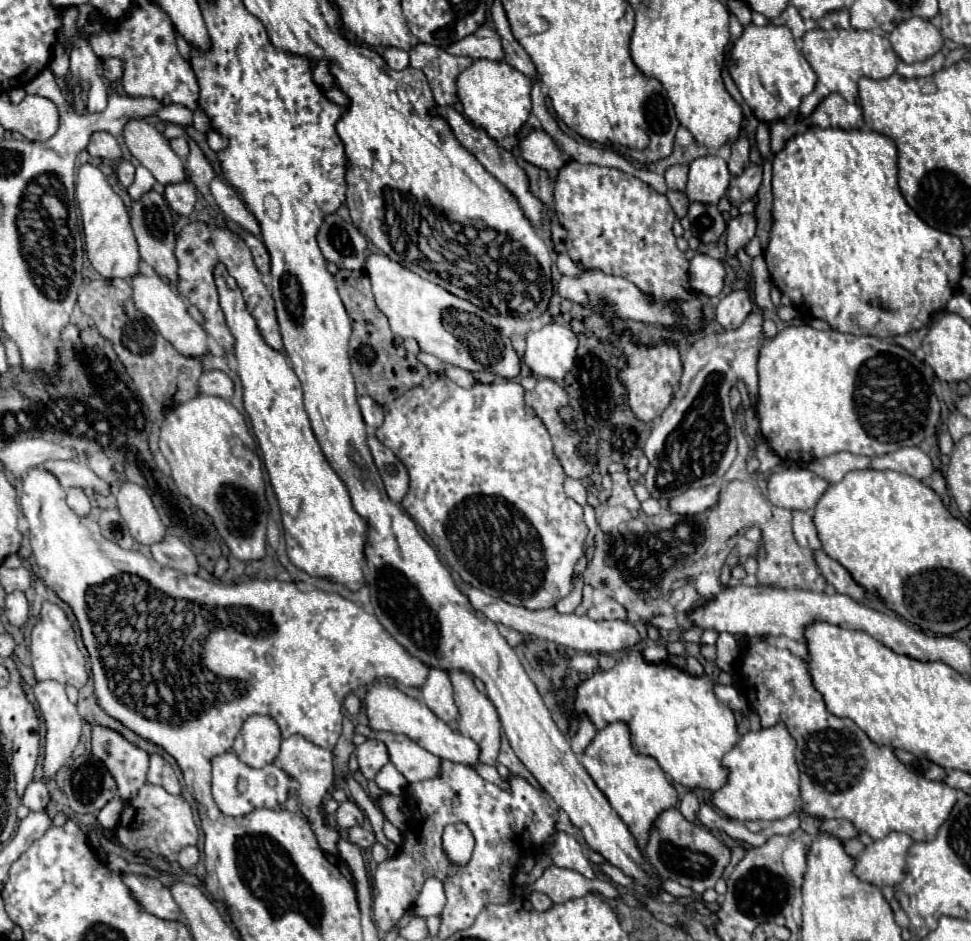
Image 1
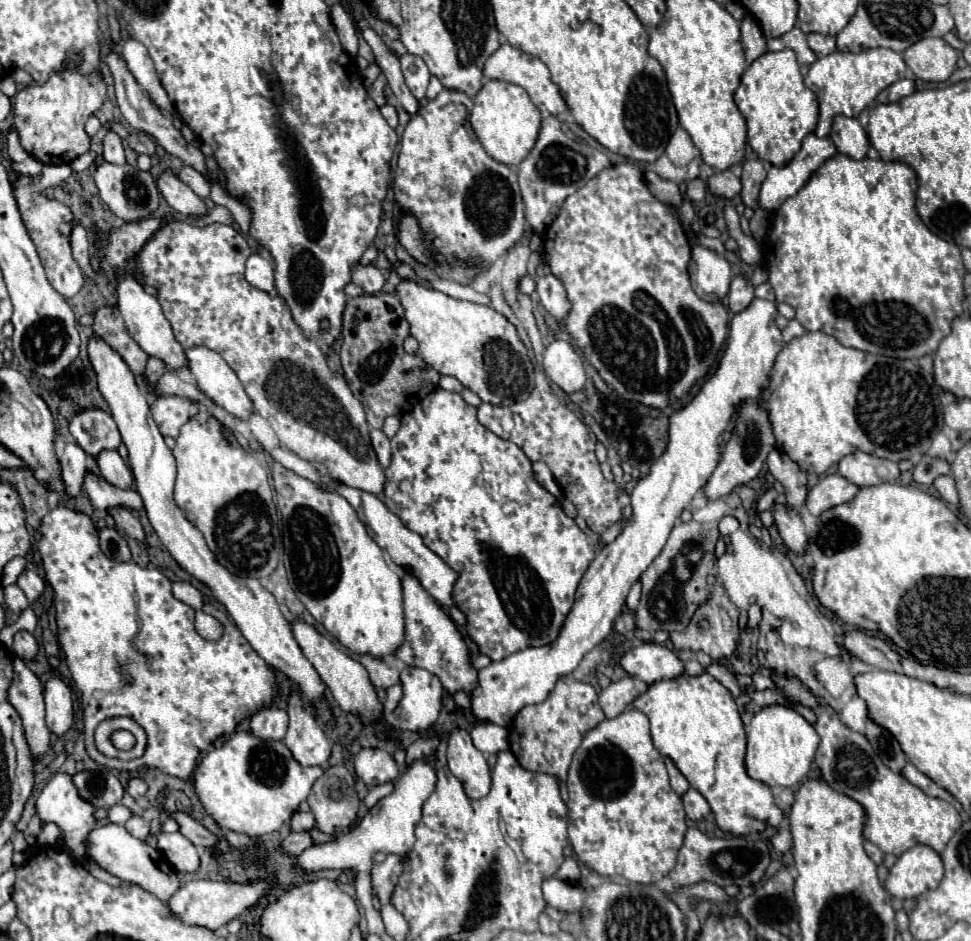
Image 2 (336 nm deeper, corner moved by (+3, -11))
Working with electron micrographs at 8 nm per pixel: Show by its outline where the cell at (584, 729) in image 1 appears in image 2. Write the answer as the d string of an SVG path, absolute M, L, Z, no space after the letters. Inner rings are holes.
M625 677L621 681L611 683L607 689L603 689L599 693L599 705L605 713L605 717L613 719L619 713L623 713L637 695L641 695L645 691L647 691L647 683L643 683L637 677Z

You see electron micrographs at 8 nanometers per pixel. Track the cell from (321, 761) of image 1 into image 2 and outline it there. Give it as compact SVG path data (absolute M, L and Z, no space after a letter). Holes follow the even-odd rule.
M293 693L289 697L289 729L283 743L293 753L293 759L305 767L325 767L331 757L331 741L317 725L311 711L301 703L301 697Z

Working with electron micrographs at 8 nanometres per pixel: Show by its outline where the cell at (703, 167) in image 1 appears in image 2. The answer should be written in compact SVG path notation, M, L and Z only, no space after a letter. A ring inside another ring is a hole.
M727 169L727 171L721 171L721 173L713 173L707 179L707 189L715 197L733 199L741 191L741 181L731 169Z

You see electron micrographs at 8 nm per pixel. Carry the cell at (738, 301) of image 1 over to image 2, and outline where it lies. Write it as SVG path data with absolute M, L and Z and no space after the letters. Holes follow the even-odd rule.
M737 275L733 281L731 281L731 287L729 287L729 311L735 315L735 313L741 313L743 309L749 307L749 303L755 299L753 295L753 285L751 281L747 281L743 275Z

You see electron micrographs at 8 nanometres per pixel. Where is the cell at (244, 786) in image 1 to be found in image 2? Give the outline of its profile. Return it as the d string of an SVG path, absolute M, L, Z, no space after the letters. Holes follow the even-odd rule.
M237 731L227 743L203 755L195 771L195 793L221 829L261 837L291 819L323 771L299 765L283 741L261 741L249 731Z

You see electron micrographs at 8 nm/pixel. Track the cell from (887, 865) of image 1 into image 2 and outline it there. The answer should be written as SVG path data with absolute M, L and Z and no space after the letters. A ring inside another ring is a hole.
M915 845L897 857L889 869L885 889L897 899L915 899L927 889L937 887L943 875L943 863L939 853L931 847Z

